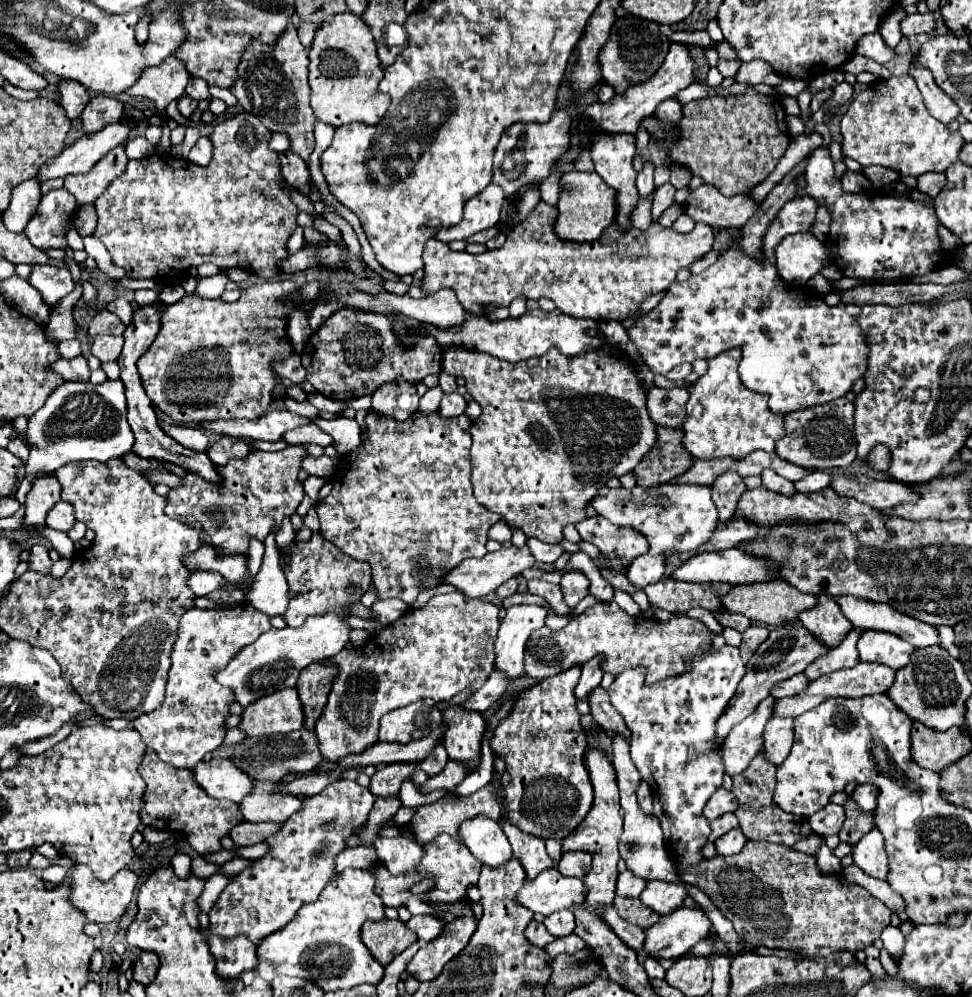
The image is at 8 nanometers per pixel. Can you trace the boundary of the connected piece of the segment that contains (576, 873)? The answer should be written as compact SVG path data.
M570 851L564 853L560 863L558 863L558 871L562 871L568 877L578 877L584 879L590 873L590 863L592 863L592 855L586 851Z

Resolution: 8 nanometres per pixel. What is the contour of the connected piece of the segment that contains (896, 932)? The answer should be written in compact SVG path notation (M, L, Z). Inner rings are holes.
M888 925L884 931L882 931L882 943L884 943L884 949L892 955L892 959L898 963L900 957L904 955L904 943L906 943L906 937L902 935L902 931L898 927L892 927Z

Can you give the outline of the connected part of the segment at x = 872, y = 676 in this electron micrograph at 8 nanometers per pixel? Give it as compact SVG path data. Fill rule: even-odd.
M858 663L850 669L840 669L836 673L830 673L826 677L818 677L814 681L808 683L808 687L794 697L784 697L784 699L776 699L774 701L774 717L798 717L808 709L814 709L816 705L820 705L822 701L830 699L830 697L864 697L864 695L876 695L876 693L886 693L892 683L894 683L896 671L880 665L880 663Z

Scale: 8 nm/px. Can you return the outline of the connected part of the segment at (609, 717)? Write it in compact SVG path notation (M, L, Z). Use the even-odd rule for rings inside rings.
M602 687L594 689L594 693L590 695L590 701L588 701L590 709L592 709L592 717L596 721L596 725L606 731L610 737L612 735L622 735L626 741L630 741L630 731L622 719L622 715L610 705L610 699L608 699L608 691L604 691Z

